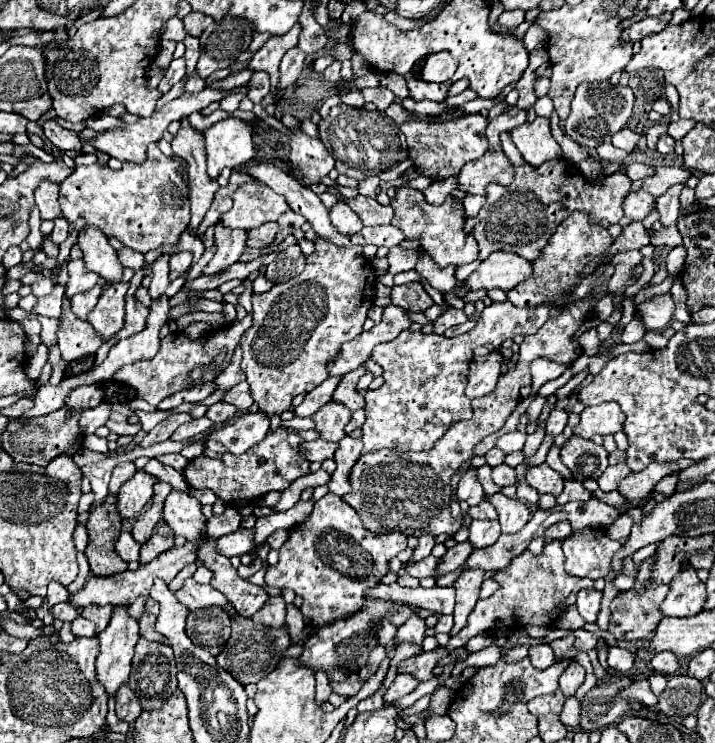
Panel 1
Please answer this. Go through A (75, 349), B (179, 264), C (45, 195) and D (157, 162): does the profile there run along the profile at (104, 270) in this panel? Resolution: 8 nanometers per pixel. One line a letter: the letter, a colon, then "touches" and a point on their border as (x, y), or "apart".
A: apart
B: apart
C: apart
D: touches (93, 227)

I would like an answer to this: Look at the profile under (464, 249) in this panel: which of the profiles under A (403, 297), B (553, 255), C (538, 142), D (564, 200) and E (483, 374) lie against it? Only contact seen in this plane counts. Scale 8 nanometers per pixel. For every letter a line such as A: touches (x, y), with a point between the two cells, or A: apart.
A: apart
B: apart
C: apart
D: touches (473, 238)
E: apart

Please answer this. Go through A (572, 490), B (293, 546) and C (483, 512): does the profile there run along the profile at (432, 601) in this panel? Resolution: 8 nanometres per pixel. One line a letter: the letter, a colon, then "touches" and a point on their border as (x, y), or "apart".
A: apart
B: touches (368, 590)
C: apart

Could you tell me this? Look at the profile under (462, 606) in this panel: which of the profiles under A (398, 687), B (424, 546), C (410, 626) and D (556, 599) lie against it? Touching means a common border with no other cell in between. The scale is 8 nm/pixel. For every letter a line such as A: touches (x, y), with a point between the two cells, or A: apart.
A: apart
B: apart
C: apart
D: touches (466, 619)

